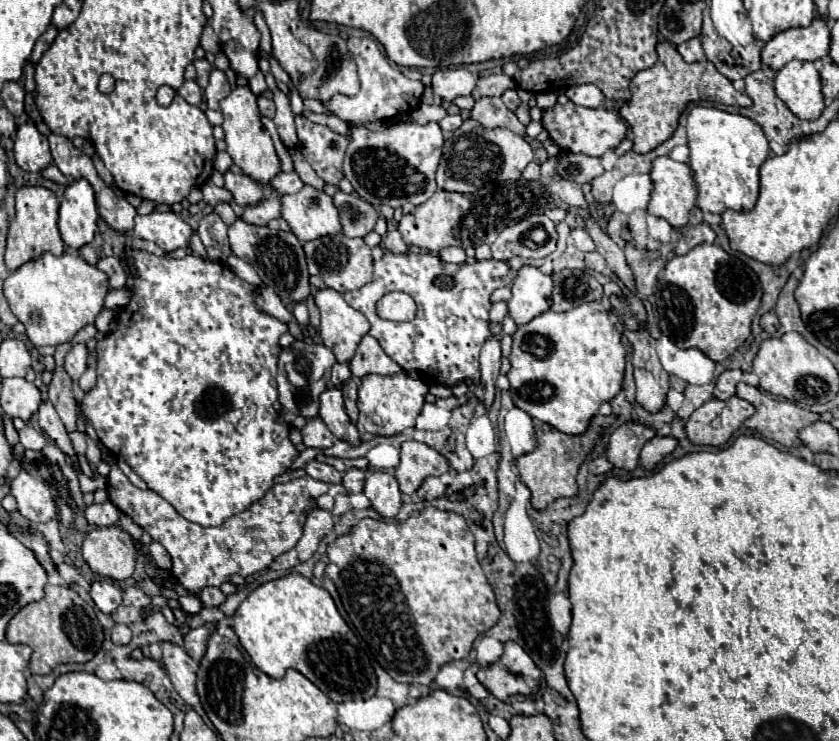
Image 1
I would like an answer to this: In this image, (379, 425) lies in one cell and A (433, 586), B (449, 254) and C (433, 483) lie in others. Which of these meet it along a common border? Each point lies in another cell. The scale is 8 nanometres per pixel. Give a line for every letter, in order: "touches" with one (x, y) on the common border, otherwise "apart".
A: apart
B: apart
C: apart

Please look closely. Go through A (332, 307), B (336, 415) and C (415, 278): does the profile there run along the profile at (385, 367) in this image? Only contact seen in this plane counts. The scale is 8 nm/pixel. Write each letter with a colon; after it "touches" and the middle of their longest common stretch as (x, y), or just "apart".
A: touches (357, 345)
B: apart
C: touches (385, 351)

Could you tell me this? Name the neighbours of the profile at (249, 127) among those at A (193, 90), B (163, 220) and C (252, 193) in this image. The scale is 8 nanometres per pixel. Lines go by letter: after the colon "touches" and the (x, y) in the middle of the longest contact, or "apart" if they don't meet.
A: apart
B: apart
C: touches (251, 177)

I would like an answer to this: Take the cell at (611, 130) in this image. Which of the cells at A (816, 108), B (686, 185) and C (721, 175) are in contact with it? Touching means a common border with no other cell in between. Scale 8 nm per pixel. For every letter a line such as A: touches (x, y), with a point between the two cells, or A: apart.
A: apart
B: apart
C: apart

